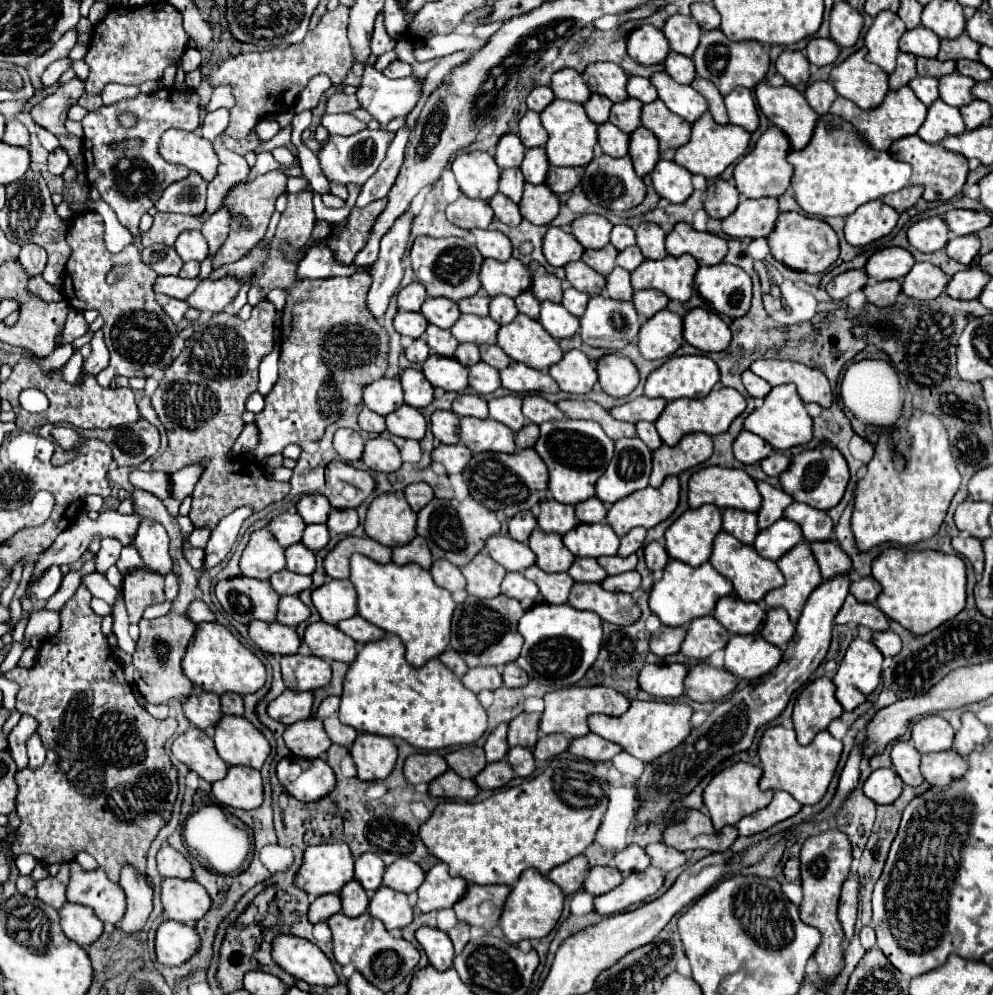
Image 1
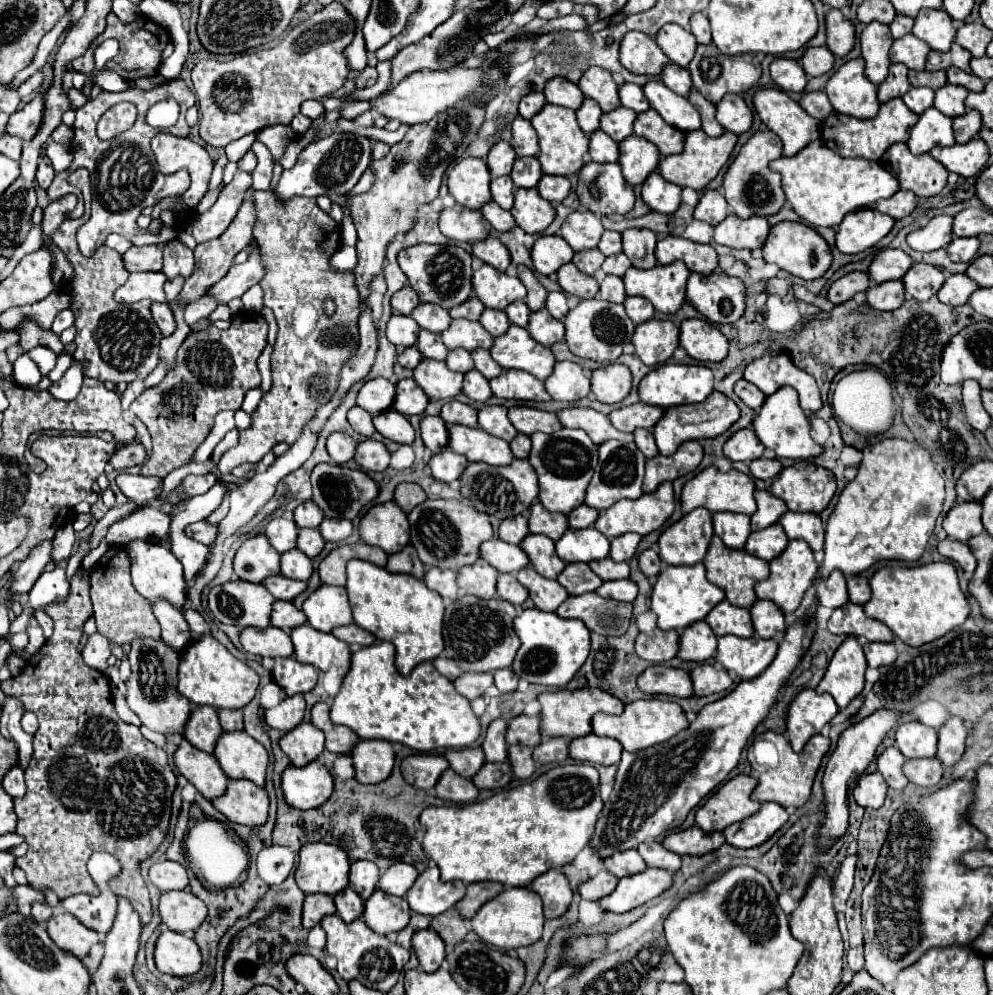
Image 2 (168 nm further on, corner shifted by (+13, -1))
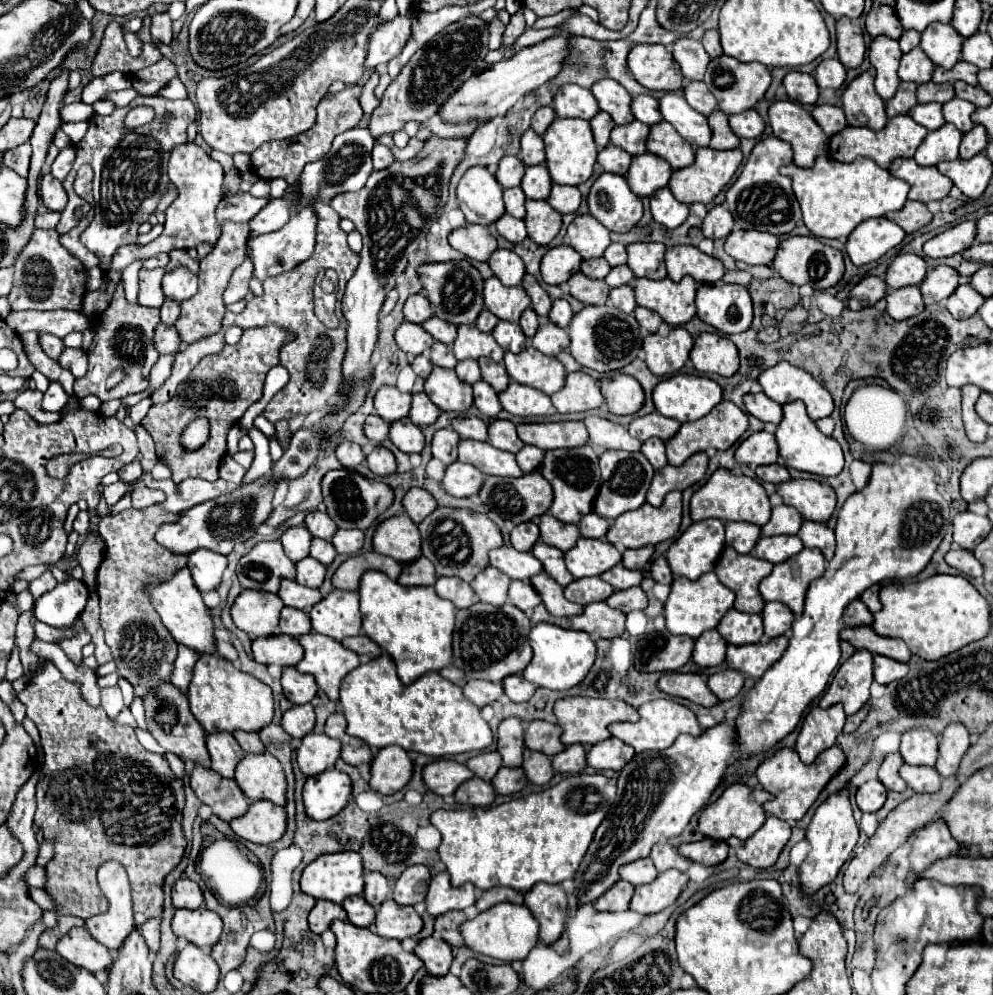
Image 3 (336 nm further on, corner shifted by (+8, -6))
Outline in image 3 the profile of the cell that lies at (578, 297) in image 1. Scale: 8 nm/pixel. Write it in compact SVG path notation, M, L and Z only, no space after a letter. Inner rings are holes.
M563 299L553 301L553 307L549 311L549 321L551 323L555 323L557 327L567 327L571 323L571 317L573 317L573 311L571 311L567 301L563 301Z

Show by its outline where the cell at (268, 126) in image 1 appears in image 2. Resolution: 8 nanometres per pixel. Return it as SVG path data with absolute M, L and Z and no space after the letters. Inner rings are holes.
M246 134L246 136L238 138L236 142L228 144L228 146L226 146L226 156L228 156L228 160L238 162L238 160L244 156L244 152L250 150L250 146L252 146L254 140L256 140L256 134Z

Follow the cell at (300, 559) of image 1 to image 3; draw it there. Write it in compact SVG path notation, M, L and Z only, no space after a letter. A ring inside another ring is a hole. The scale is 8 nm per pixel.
M305 557L297 563L297 583L305 587L321 587L325 579L325 565L313 557Z

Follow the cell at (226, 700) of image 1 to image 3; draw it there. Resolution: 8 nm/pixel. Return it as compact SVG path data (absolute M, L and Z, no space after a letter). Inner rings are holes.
M235 733L235 739L245 753L265 753L265 745L257 733Z

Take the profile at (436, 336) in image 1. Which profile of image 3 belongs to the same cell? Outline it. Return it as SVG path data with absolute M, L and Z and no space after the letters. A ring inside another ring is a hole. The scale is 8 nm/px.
M439 341L433 343L433 347L431 347L431 351L429 351L429 359L431 359L431 363L437 365L437 367L453 369L453 367L457 365L457 359L455 359L455 355L453 355L453 351L451 351L451 345L443 345L443 343L439 343Z

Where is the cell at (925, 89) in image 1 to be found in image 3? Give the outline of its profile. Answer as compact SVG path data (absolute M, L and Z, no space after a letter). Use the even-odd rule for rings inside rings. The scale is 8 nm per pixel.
M927 103L927 105L915 105L911 111L909 111L909 117L917 123L921 123L923 127L927 127L929 131L935 131L939 129L945 119L941 115L941 105L939 103Z

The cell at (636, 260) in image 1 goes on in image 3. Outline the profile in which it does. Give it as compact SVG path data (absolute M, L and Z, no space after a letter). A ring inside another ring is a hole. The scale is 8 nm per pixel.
M619 265L619 267L613 267L613 269L611 269L611 273L605 277L605 283L607 283L609 287L621 287L621 285L631 283L633 277L635 277L635 275L631 273L631 269L629 269L627 265Z

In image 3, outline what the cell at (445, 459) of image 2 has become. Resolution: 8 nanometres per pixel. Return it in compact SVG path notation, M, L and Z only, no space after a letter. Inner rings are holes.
M455 461L447 467L443 487L453 497L471 497L471 495L479 493L485 479L487 479L487 475L483 475L479 469L469 467L461 461Z

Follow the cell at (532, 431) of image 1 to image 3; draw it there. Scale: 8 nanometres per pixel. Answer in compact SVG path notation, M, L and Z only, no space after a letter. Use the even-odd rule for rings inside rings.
M525 445L519 453L517 453L517 463L519 467L523 469L523 473L533 473L541 467L543 463L543 451L539 451L539 447L531 447L531 445Z

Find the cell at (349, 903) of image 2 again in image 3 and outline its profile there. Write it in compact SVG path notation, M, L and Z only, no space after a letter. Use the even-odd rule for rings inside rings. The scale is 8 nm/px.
M357 895L357 897L345 899L345 901L343 901L343 907L345 907L345 911L347 911L349 923L353 923L353 925L357 925L357 927L369 927L369 925L373 925L377 911L375 911L363 897Z

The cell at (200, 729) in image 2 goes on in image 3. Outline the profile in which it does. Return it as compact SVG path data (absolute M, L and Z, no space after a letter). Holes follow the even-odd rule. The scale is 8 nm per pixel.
M209 735L207 749L211 755L211 769L227 779L235 775L235 767L245 757L233 735Z

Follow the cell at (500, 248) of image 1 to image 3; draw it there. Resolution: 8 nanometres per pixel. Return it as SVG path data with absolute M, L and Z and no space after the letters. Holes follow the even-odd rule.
M497 249L489 259L489 267L493 269L495 277L507 287L521 285L523 275L525 275L523 259L509 249Z

